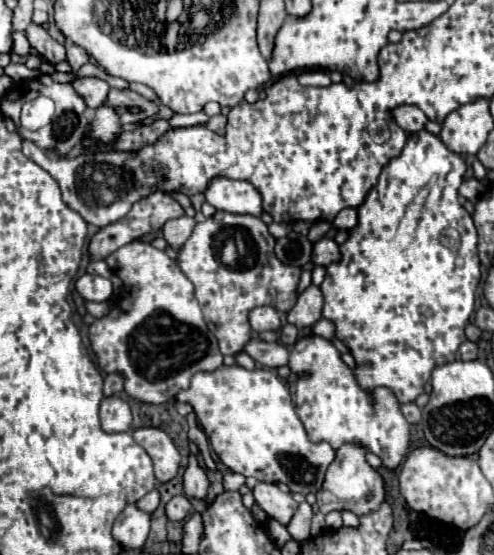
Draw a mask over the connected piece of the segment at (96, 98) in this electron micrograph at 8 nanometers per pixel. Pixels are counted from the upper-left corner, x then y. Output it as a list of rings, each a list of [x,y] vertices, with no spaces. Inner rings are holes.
[[[77,77],[73,83],[73,89],[77,91],[77,95],[85,101],[87,109],[97,109],[99,105],[103,105],[103,101],[107,99],[107,91],[109,85],[101,79],[93,79],[93,77]]]

